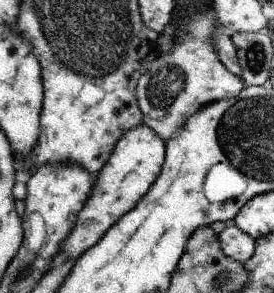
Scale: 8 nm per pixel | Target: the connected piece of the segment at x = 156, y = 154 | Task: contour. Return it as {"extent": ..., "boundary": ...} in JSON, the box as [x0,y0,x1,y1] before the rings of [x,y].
{"extent":[59,123,166,261],"boundary":[[[141,123],[135,129],[125,132],[116,144],[108,163],[94,176],[96,187],[92,188],[87,205],[77,217],[75,229],[69,233],[68,240],[64,241],[64,248],[59,253],[63,261],[73,261],[83,255],[107,233],[111,225],[115,225],[120,217],[129,213],[136,203],[144,199],[144,195],[161,173],[165,151],[166,141],[153,129],[149,129],[148,125]]]}

